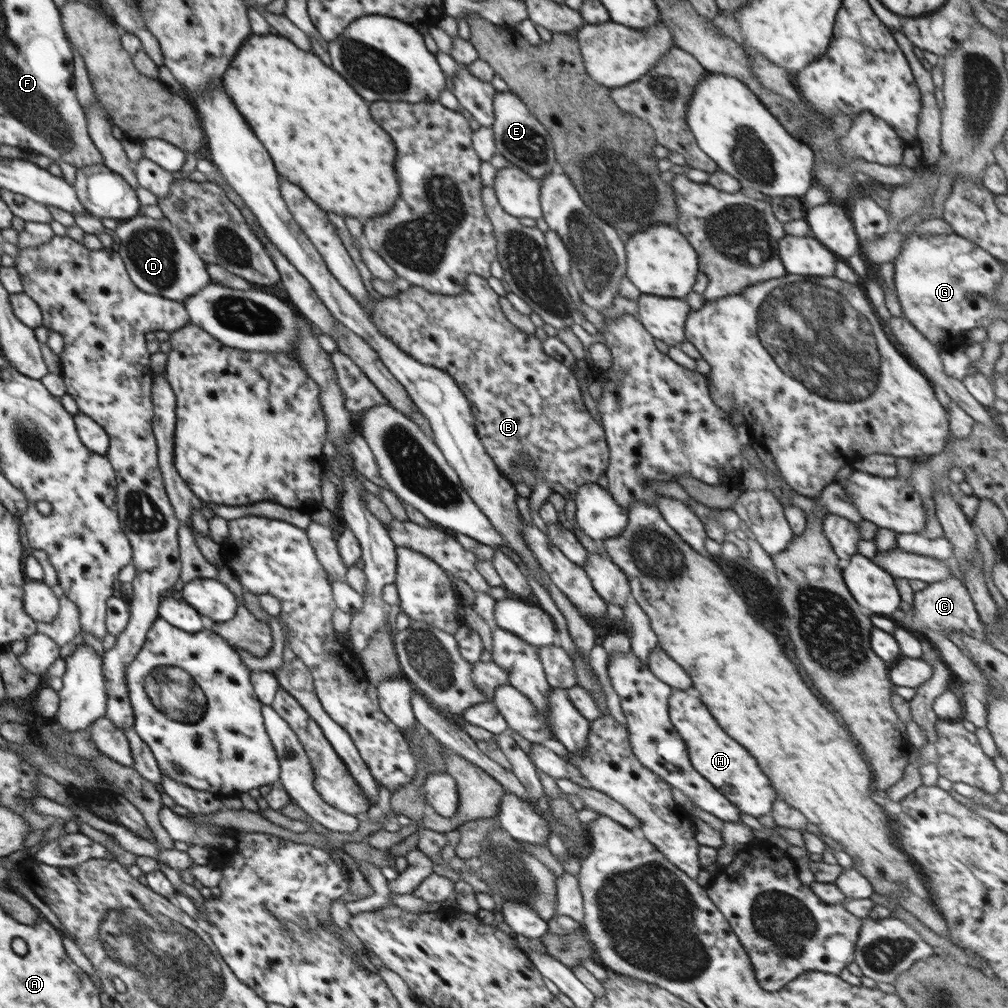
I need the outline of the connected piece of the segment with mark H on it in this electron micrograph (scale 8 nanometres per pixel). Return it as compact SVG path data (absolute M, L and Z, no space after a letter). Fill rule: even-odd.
M673 688L669 698L669 717L686 743L692 766L742 813L756 818L770 815L772 805L777 800L770 780L758 768L756 760L746 752L746 748L726 736L726 732L716 724L714 716L706 708L700 699L688 694L686 690Z

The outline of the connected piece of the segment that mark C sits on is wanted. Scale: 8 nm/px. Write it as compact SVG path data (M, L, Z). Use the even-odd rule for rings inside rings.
M952 577L926 586L925 590L915 592L913 601L912 607L904 604L899 610L894 612L894 620L910 632L922 632L922 628L928 626L928 628L940 631L945 635L948 631L957 630L987 642L985 627L979 619L974 601L970 598L965 585L958 578Z

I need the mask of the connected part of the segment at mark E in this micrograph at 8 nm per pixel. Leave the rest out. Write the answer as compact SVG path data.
M509 90L497 92L493 101L495 121L491 126L494 131L495 145L507 162L513 167L522 169L532 179L542 182L546 175L554 172L554 164L558 164L555 148L549 130L538 121L529 109Z

